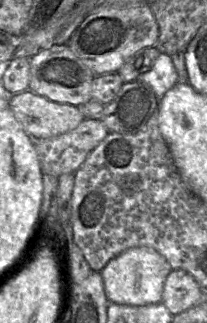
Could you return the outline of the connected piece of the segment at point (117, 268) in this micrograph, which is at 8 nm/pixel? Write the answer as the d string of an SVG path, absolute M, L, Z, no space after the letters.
M140 246L114 257L100 273L110 303L145 306L162 302L164 284L171 271L172 268L164 256L151 247Z

